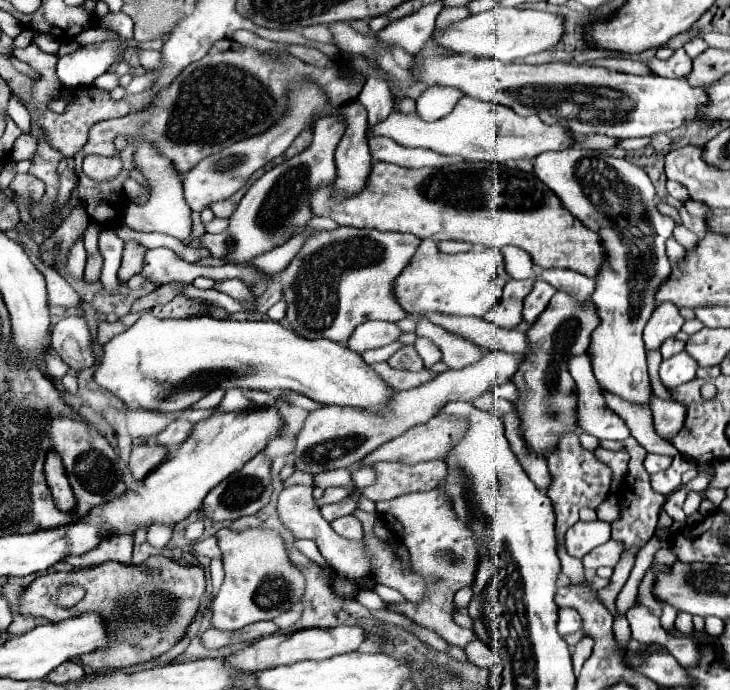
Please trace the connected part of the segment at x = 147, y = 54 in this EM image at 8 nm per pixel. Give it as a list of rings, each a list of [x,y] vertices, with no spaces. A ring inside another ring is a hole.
[[[140,50],[139,59],[145,69],[159,68],[161,66],[161,53],[154,50]]]

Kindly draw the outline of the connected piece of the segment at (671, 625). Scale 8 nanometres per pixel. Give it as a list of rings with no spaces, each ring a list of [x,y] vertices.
[[[671,605],[662,606],[662,616],[660,617],[660,623],[662,628],[668,632],[672,633],[673,629],[675,629],[675,621],[677,610],[673,608]]]

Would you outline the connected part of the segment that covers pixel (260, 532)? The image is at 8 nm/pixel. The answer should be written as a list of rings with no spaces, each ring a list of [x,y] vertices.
[[[221,528],[217,540],[223,552],[225,580],[211,602],[211,628],[233,632],[253,622],[273,620],[301,602],[305,580],[289,562],[283,540],[273,530],[251,528],[245,532],[231,532],[229,528]]]

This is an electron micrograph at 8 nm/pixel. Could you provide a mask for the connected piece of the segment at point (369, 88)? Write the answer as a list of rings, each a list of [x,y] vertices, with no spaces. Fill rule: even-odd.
[[[379,76],[367,78],[357,100],[369,112],[369,128],[373,128],[373,124],[379,124],[381,120],[385,120],[385,116],[389,116],[389,112],[393,112],[391,88],[389,88],[387,80],[383,80]]]

